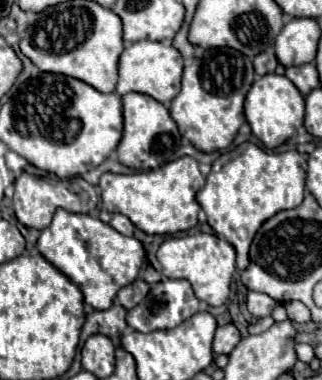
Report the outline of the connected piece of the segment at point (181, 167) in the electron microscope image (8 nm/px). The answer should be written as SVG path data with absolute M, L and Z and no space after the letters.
M181 157L171 163L165 163L159 169L119 175L119 173L103 173L99 179L101 201L107 211L123 213L131 219L131 223L153 235L173 235L179 231L189 231L197 225L199 203L195 201L197 189L205 185L205 177L199 171L199 165L193 157Z

